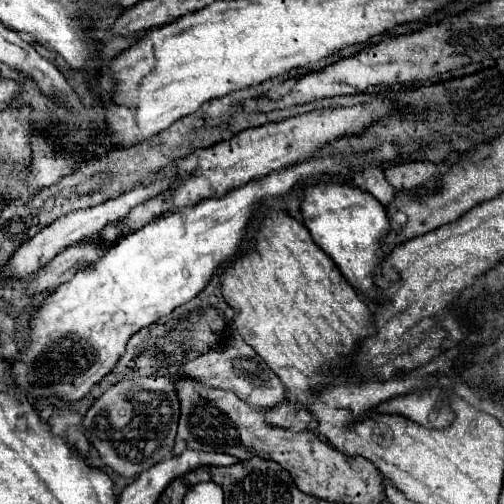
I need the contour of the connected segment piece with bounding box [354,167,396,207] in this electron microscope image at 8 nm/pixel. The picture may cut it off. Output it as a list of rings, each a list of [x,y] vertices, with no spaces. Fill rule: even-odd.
[[[370,167],[370,169],[364,169],[364,171],[356,173],[356,175],[354,175],[354,183],[356,183],[360,189],[368,191],[370,195],[374,195],[384,207],[386,207],[386,205],[390,203],[390,199],[394,199],[394,195],[396,195],[394,187],[390,187],[390,183],[386,181],[382,169],[378,169],[378,167]]]

